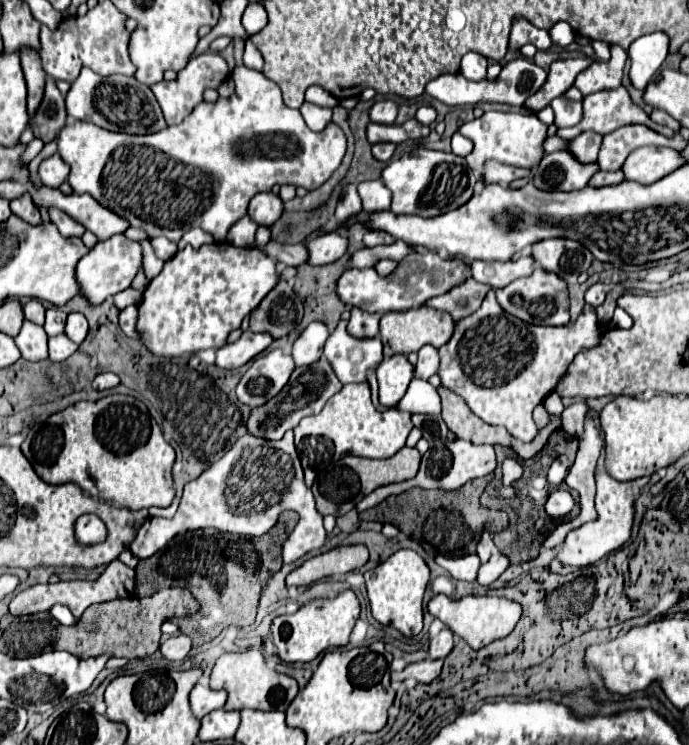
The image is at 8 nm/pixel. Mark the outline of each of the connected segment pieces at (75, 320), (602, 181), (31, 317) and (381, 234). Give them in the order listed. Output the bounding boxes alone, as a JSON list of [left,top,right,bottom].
[[66,313,88,345],[590,171,624,187],[24,301,46,325],[364,231,394,247]]

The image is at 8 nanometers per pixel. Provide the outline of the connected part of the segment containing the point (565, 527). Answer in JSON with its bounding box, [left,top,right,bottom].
[542,415,602,549]

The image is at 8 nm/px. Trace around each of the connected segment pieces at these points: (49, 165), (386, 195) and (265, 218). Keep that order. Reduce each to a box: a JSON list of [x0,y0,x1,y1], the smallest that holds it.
[[38,153,70,187],[358,181,390,213],[248,193,282,225]]

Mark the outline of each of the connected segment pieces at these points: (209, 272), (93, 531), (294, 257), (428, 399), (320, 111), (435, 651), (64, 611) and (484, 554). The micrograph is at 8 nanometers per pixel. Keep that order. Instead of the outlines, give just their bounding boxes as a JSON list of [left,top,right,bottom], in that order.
[[136,241,278,359],[76,515,106,543],[264,241,310,267],[396,379,438,415],[300,101,332,131],[428,627,454,659],[50,605,76,625],[478,533,496,563]]

